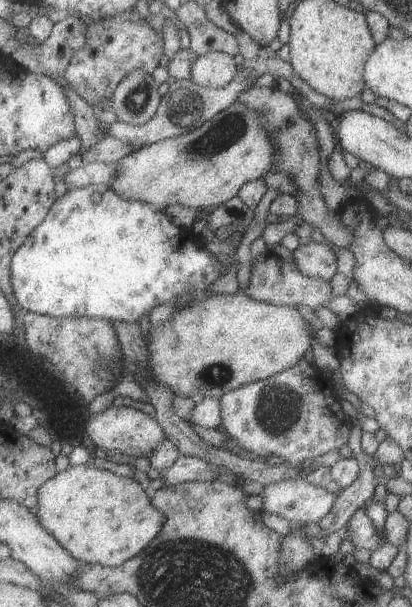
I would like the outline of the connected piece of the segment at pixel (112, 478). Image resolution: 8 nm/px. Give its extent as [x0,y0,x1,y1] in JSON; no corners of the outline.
[40,462,166,568]

